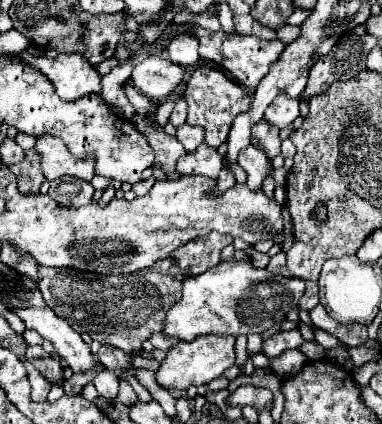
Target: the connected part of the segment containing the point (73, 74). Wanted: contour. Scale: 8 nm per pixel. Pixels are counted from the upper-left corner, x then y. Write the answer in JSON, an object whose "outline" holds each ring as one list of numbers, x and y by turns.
{"outline":[[22,52,20,56,54,84,62,100,76,100,86,94,102,92,102,76,84,56,80,56,80,52,58,54,54,60,48,60,44,56,30,56,28,52]]}

